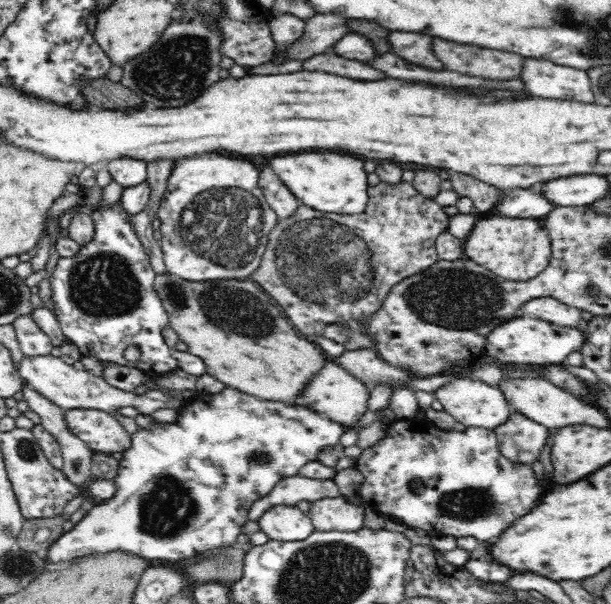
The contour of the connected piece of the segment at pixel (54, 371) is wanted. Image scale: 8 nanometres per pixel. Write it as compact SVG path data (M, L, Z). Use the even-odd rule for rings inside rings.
M51 354L39 357L23 357L17 365L17 371L21 377L26 379L31 388L41 394L43 398L52 402L61 410L69 409L93 409L107 414L115 414L122 408L137 406L141 414L151 416L151 413L159 407L167 407L174 411L181 411L183 402L177 402L167 398L163 393L148 388L148 392L140 397L133 392L125 392L106 383L101 376L95 375L91 371L76 369L73 365L68 365L61 358Z

